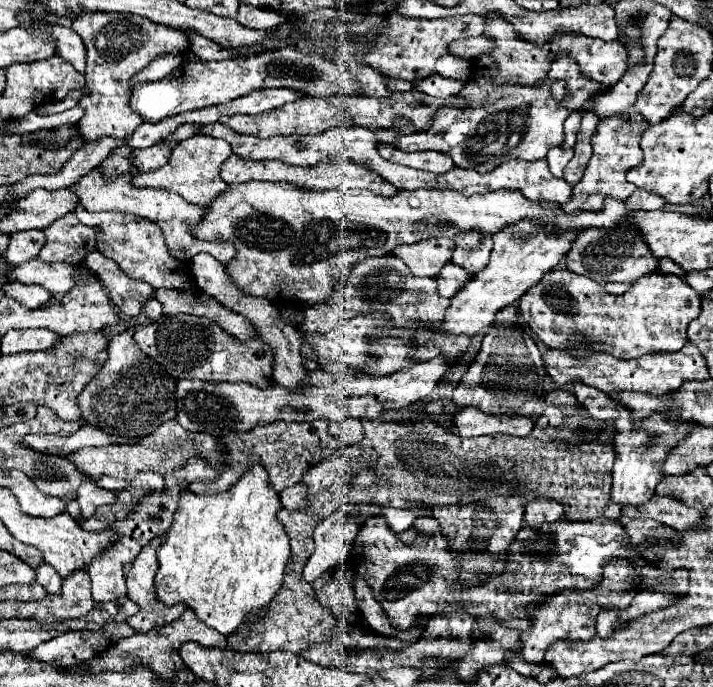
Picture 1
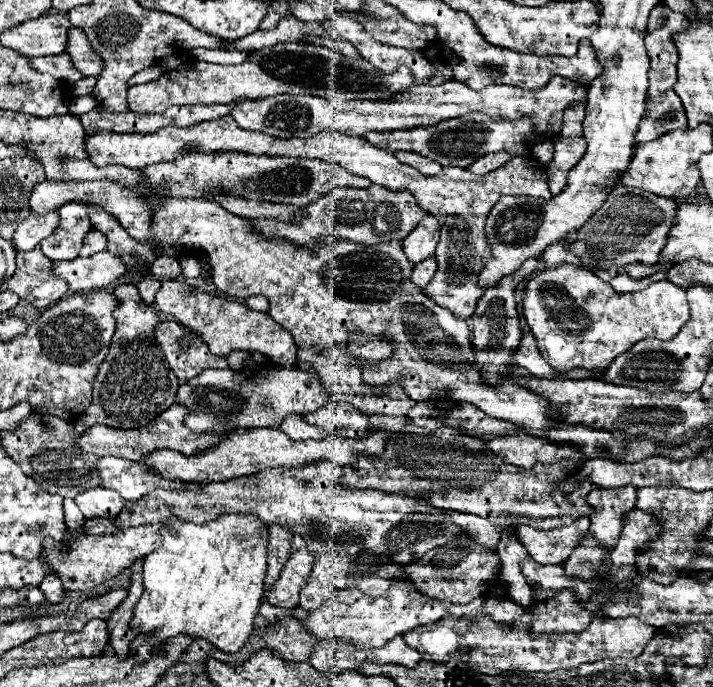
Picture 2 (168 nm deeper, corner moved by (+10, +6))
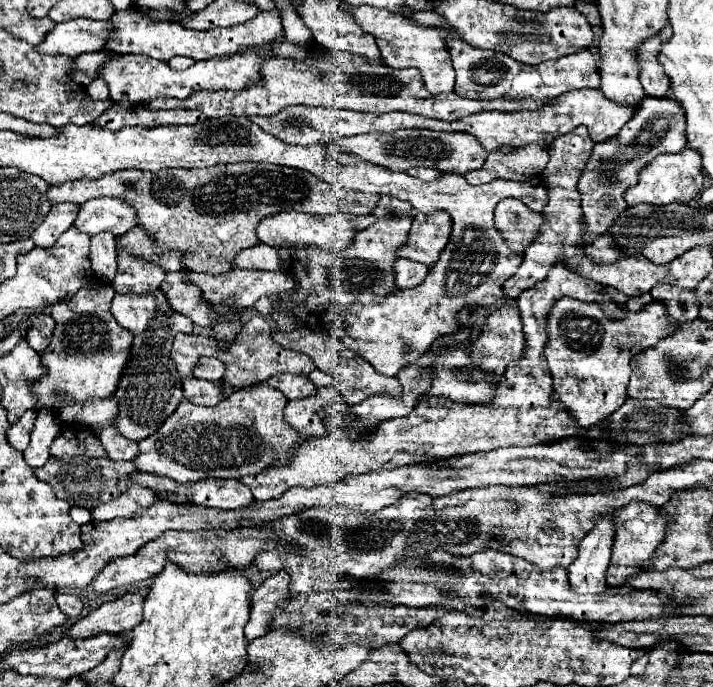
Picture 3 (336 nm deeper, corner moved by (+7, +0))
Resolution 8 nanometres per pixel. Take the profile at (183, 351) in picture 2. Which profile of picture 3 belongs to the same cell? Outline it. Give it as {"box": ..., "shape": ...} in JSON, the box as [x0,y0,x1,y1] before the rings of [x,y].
{"box":[193,357,225,383],"shape":[[[201,357],[197,367],[195,367],[195,371],[193,371],[193,377],[217,383],[223,377],[223,373],[225,373],[225,367],[221,365],[219,359],[215,359],[215,357],[207,357],[205,359],[205,357]]]}

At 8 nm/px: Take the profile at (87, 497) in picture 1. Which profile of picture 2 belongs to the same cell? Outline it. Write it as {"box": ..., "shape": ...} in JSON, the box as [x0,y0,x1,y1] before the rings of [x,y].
{"box":[76,487,124,519],"shape":[[[96,487],[96,489],[90,489],[90,491],[78,493],[76,505],[84,513],[84,517],[90,519],[90,517],[118,515],[124,509],[124,499],[112,489]]]}

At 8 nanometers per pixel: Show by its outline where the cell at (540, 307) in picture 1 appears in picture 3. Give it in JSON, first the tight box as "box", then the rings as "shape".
{"box":[545,297,681,427],"shape":[[[573,297],[555,301],[547,315],[545,359],[553,377],[553,397],[563,401],[565,409],[577,419],[579,427],[591,427],[607,421],[627,399],[631,375],[629,361],[635,353],[657,345],[681,325],[671,325],[663,301],[651,301],[639,311],[627,311],[625,319],[607,319],[599,303],[587,303]]]}

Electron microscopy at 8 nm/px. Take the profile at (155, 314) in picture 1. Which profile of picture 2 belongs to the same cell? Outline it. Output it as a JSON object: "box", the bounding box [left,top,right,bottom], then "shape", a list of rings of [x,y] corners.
{"box":[136,277,160,303],"shape":[[[142,277],[138,283],[136,283],[138,291],[140,291],[140,297],[144,299],[144,303],[152,303],[154,301],[154,295],[158,293],[160,289],[160,281],[158,279],[152,279],[152,277]]]}

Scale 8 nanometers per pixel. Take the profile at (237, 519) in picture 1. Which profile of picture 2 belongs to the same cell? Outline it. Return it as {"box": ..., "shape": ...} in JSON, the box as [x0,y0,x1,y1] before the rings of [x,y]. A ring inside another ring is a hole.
{"box":[130,515,268,663],"shape":[[[220,515],[220,519],[208,525],[182,523],[172,519],[168,525],[164,525],[162,545],[144,559],[144,595],[138,601],[130,621],[130,629],[140,635],[150,635],[146,643],[136,647],[136,661],[144,663],[152,653],[162,655],[164,643],[176,635],[206,639],[224,653],[240,651],[252,633],[252,623],[258,615],[258,607],[264,595],[264,577],[268,569],[266,545],[268,531],[252,515]],[[170,527],[176,529],[178,535],[170,535]]]}

